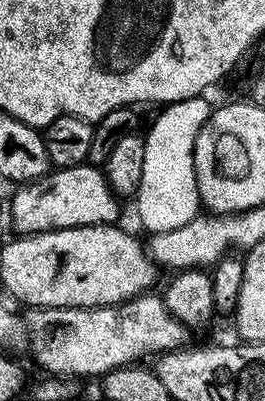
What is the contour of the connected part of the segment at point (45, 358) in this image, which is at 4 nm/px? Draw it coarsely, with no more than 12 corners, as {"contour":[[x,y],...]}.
{"contour":[[161,295],[32,308],[34,360],[94,376],[183,347]]}

